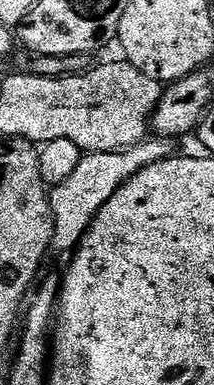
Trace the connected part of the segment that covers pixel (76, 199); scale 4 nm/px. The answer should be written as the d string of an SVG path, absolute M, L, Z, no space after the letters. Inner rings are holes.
M148 139L140 145L134 145L128 149L119 149L115 153L88 153L77 163L73 175L65 179L65 183L54 186L50 190L51 214L55 224L55 234L51 240L51 249L54 252L70 254L78 246L79 241L87 234L87 228L93 223L93 219L113 199L113 195L126 183L137 171L149 167L158 161L164 161L167 157L176 156L176 142L171 139Z

